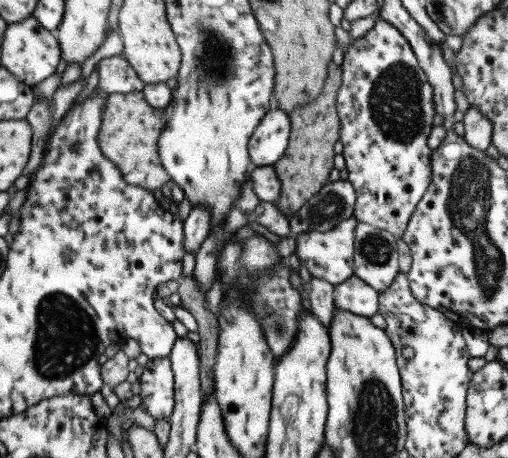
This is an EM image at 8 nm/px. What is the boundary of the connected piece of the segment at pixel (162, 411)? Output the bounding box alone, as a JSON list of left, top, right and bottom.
[138,359,175,419]

